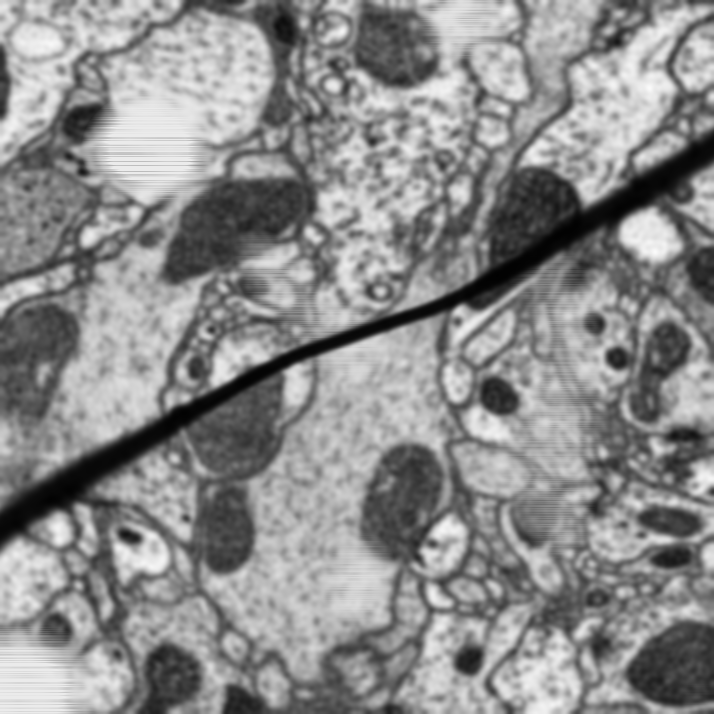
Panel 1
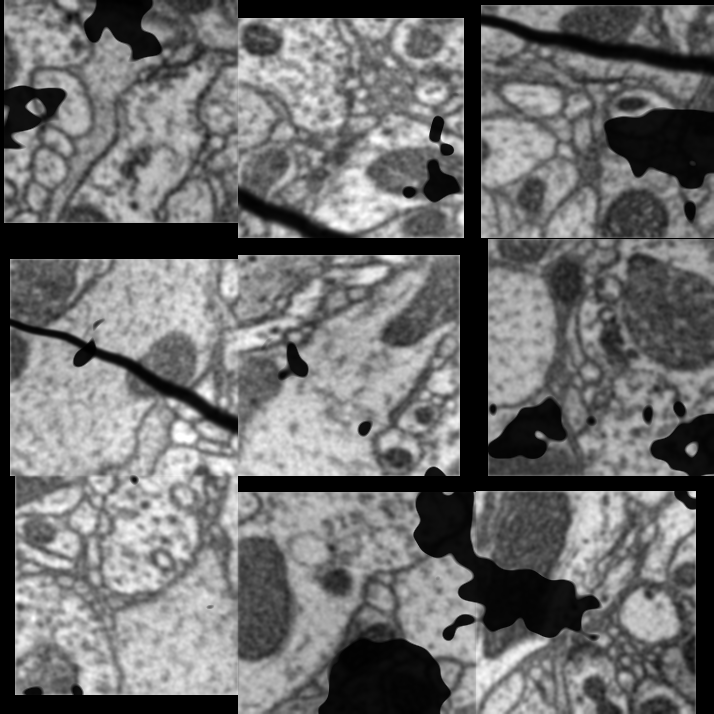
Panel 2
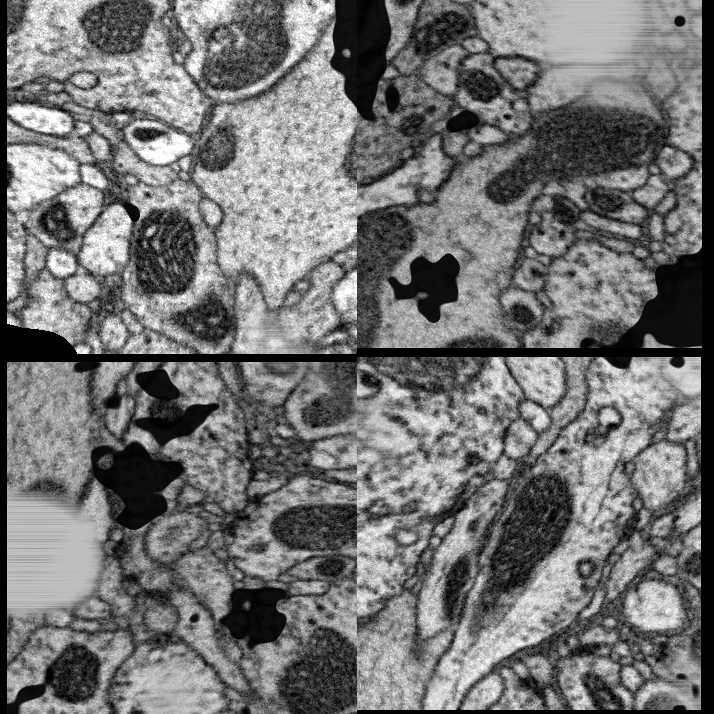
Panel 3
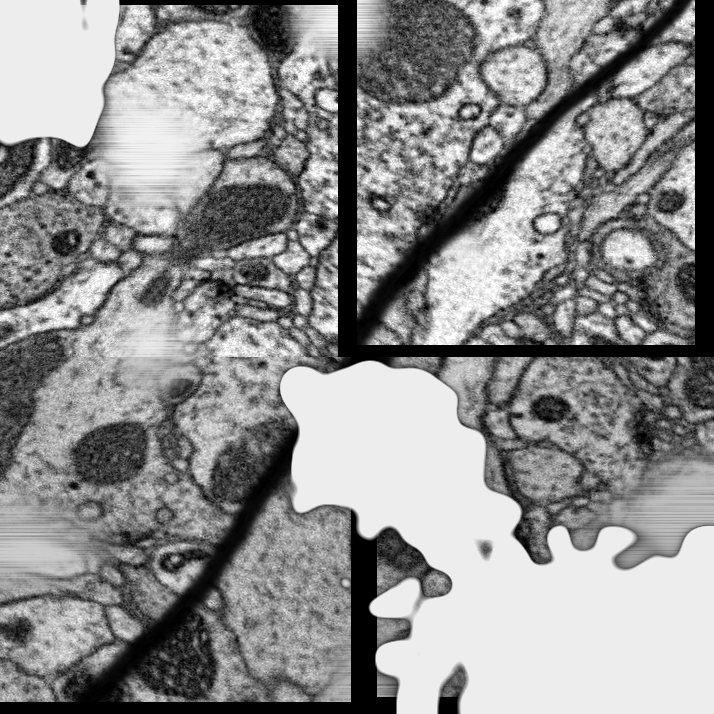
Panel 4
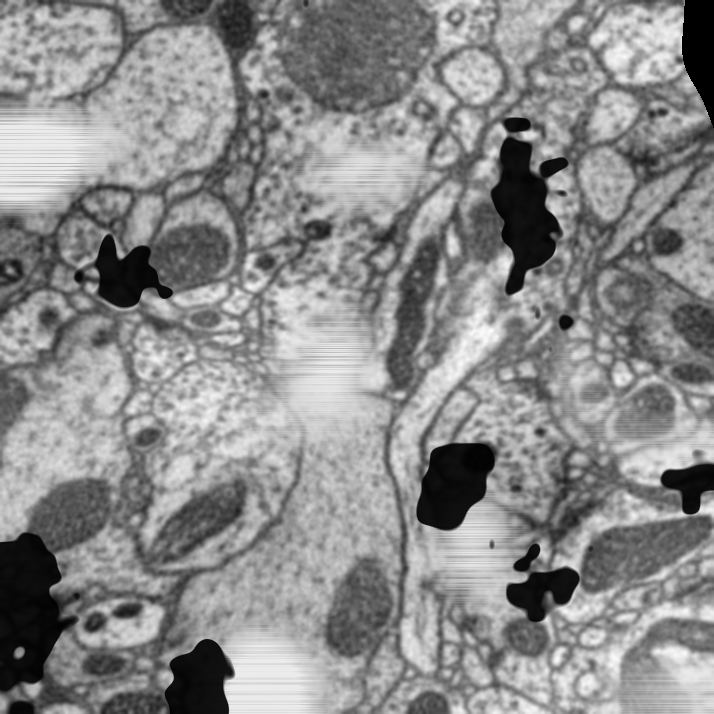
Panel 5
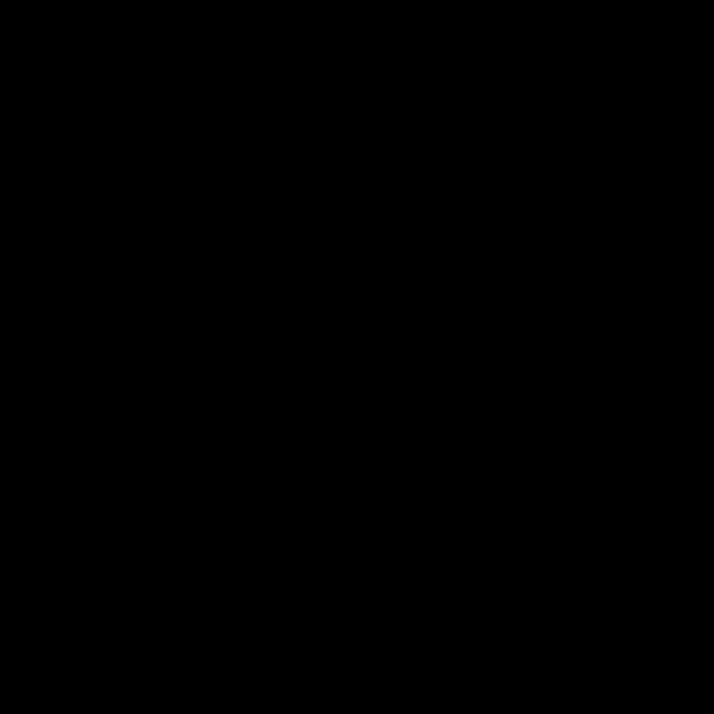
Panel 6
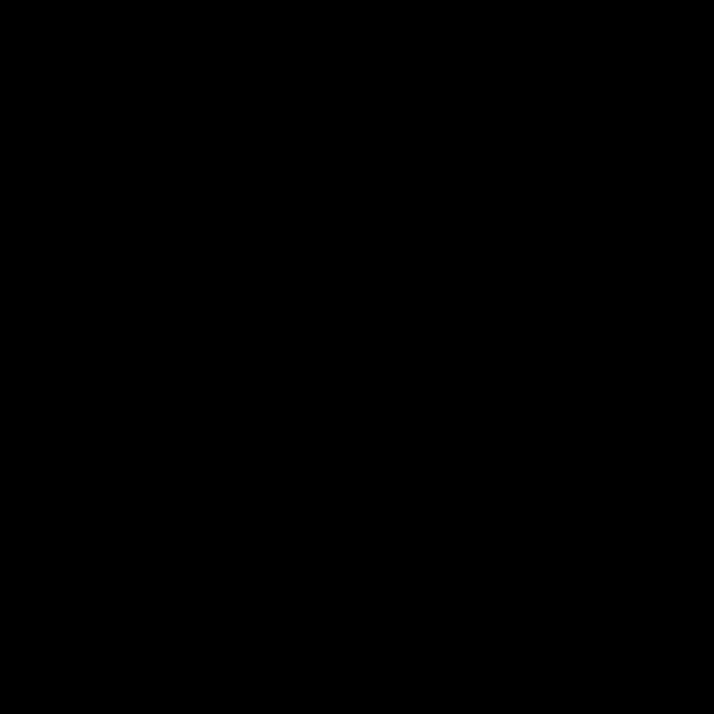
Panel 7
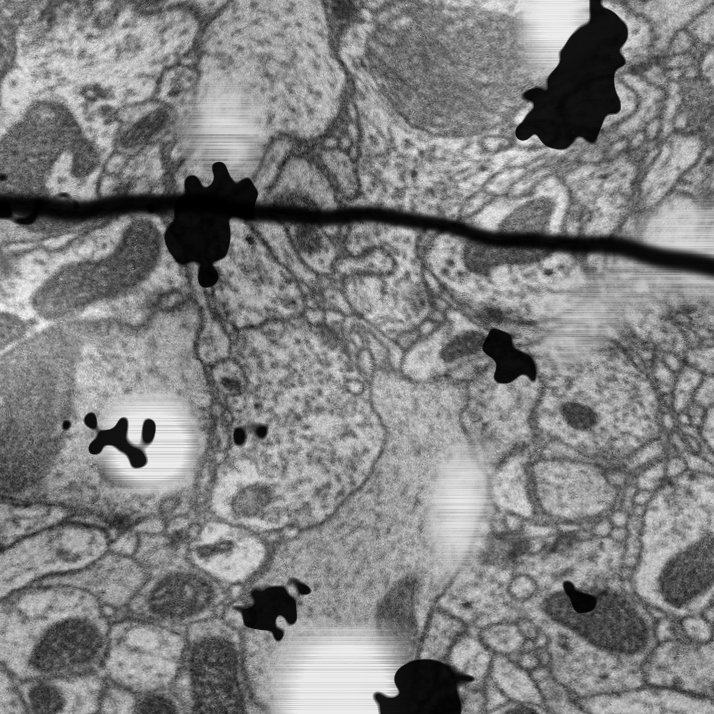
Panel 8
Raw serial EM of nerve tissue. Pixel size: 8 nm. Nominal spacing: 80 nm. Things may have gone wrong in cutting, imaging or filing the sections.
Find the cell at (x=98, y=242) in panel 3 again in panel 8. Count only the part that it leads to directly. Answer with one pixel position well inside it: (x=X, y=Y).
(x=146, y=657)

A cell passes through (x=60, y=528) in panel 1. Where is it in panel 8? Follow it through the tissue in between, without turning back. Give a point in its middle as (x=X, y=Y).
(x=62, y=549)

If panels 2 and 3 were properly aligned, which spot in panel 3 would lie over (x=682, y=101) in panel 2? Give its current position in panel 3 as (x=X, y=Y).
(x=185, y=136)

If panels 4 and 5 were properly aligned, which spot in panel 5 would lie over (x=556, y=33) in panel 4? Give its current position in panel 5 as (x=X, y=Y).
(x=503, y=34)

